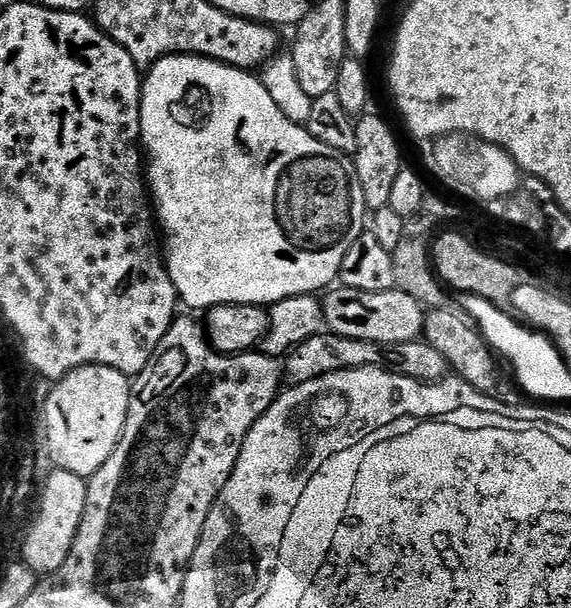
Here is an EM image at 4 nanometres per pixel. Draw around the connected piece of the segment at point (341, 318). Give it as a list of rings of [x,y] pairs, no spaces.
[[[338,285],[324,295],[321,307],[325,317],[324,329],[328,333],[347,336],[351,340],[373,342],[380,347],[416,342],[422,337],[425,328],[426,311],[421,303],[399,289],[387,292],[359,292],[359,288]]]

